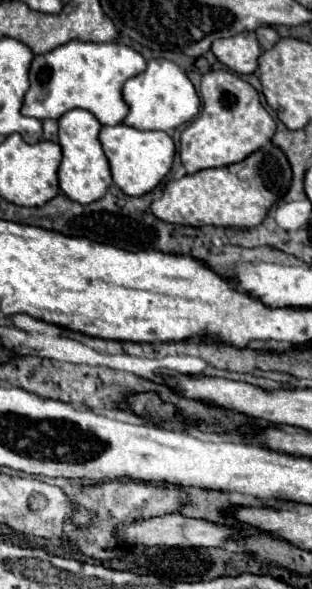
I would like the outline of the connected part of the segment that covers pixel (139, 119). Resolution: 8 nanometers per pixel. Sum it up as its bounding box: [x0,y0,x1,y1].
[123,59,201,131]

